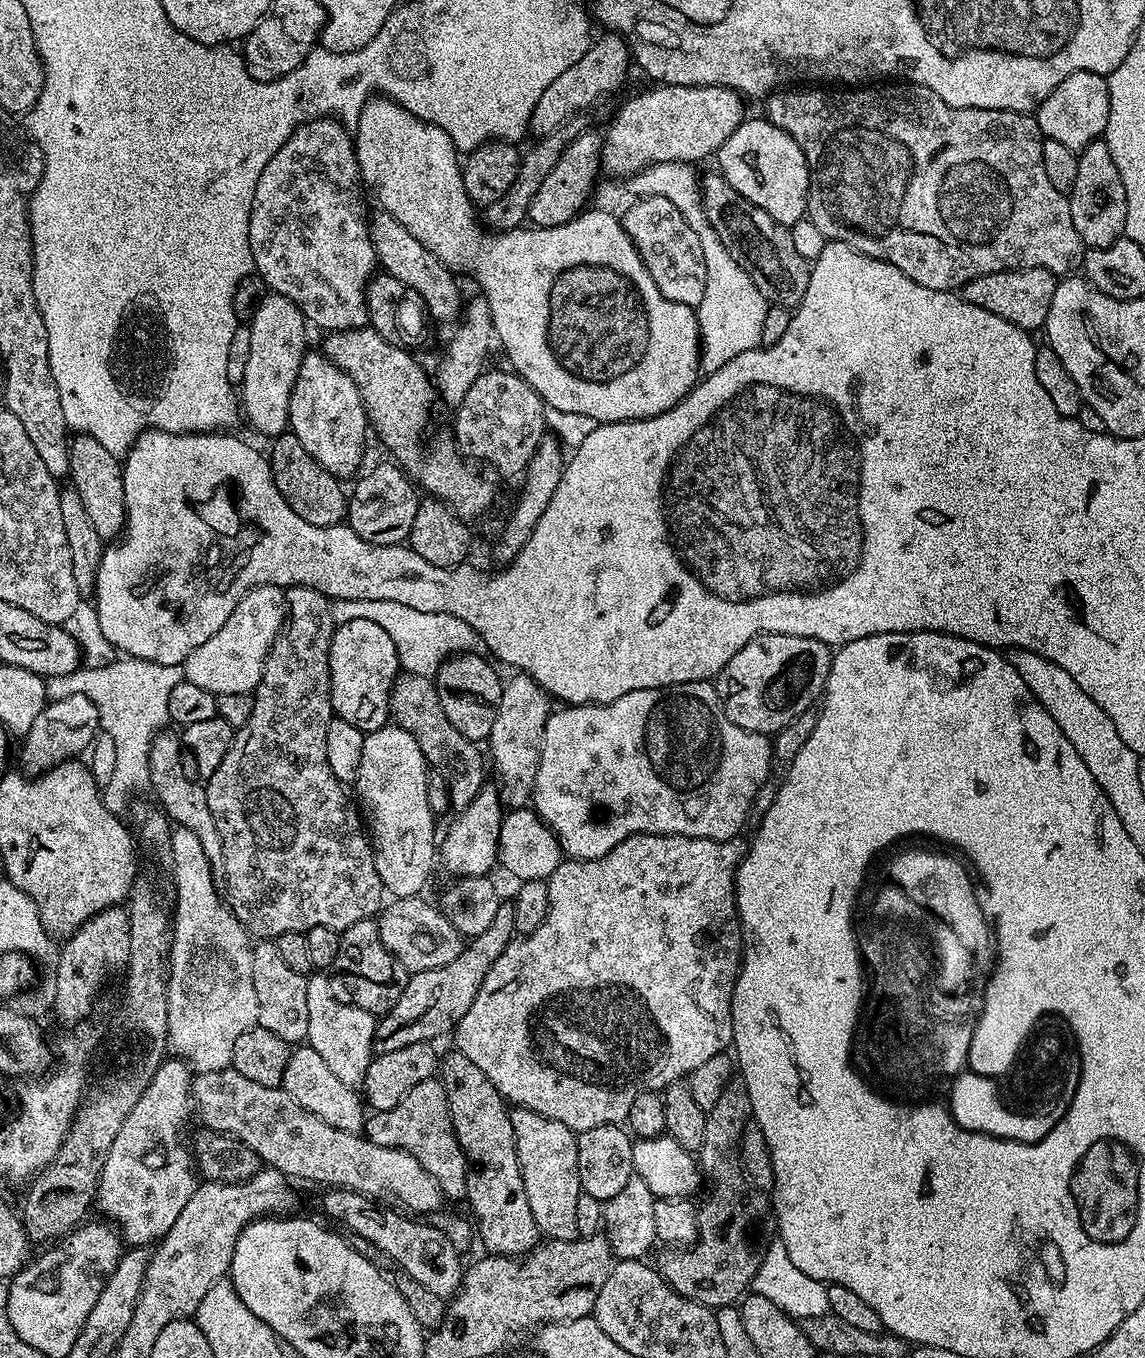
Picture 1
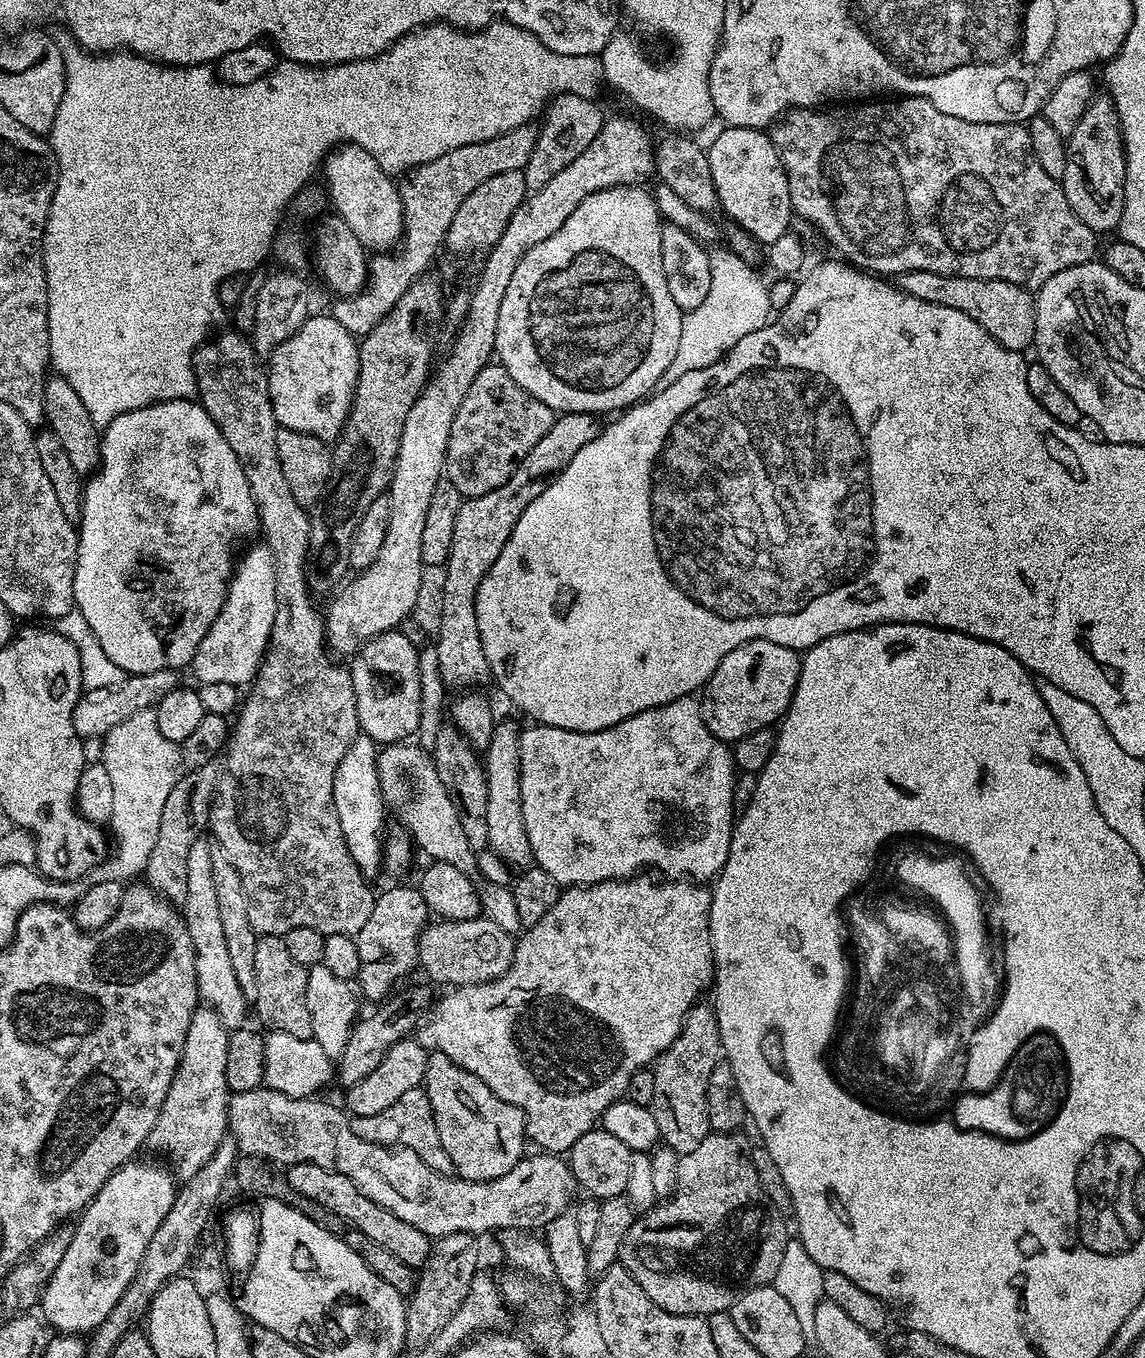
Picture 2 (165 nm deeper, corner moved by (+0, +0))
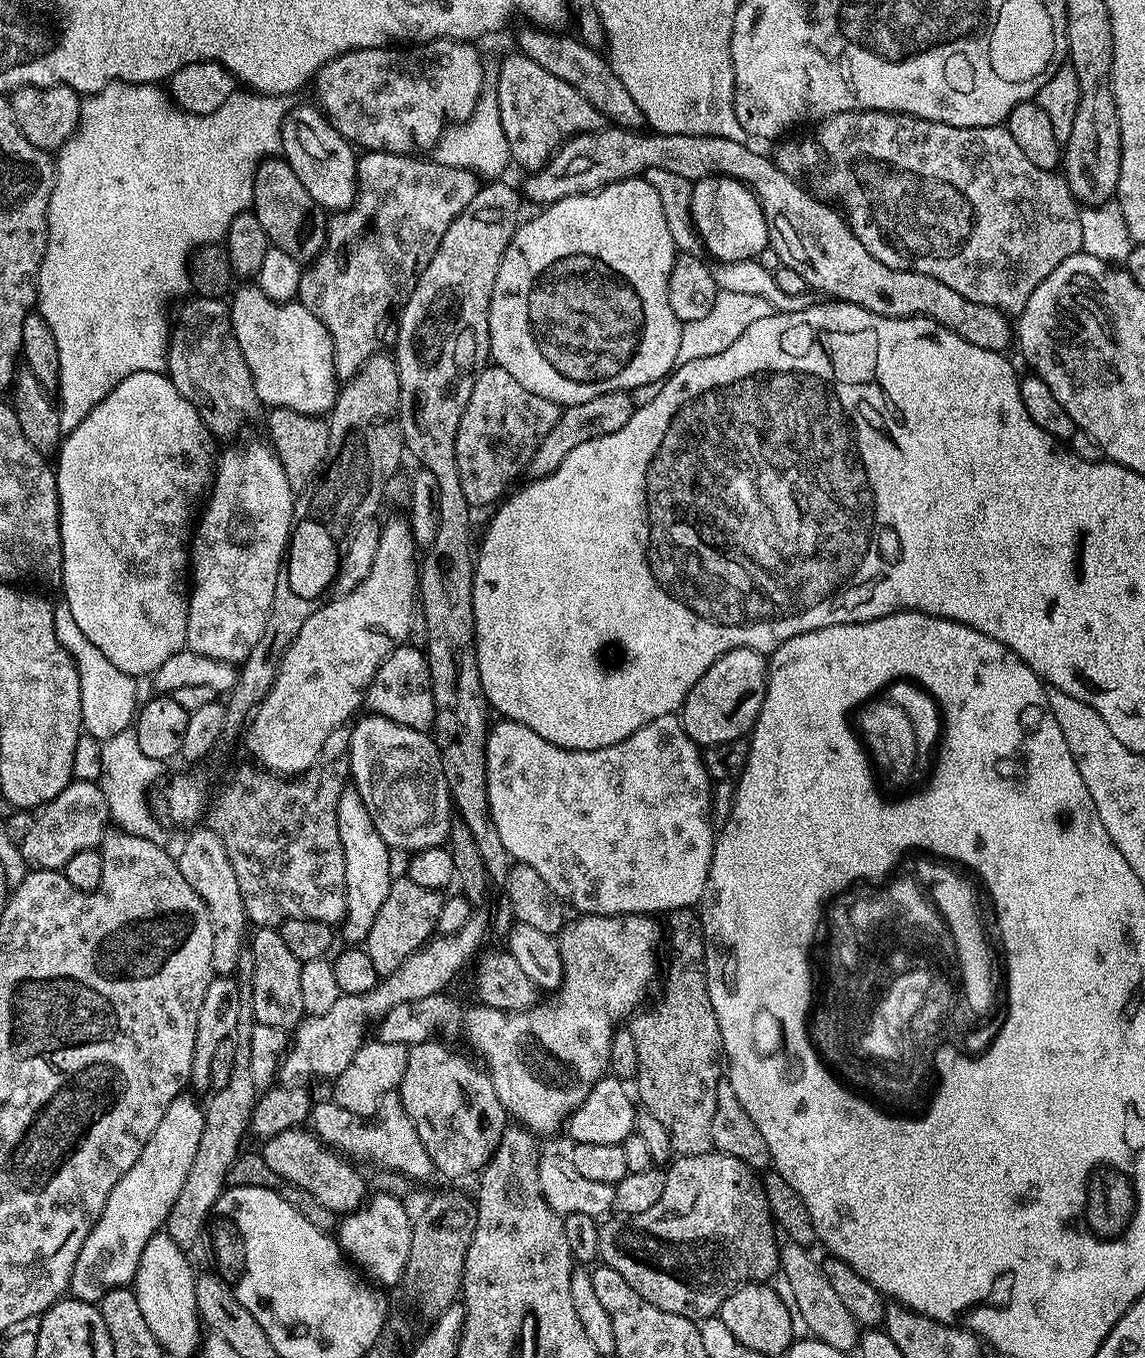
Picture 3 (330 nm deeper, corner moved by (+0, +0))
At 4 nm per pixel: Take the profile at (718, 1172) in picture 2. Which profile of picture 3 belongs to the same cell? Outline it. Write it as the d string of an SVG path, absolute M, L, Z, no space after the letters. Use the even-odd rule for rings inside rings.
M715 1150L693 1156L677 1155L675 1159L667 1165L662 1198L658 1198L650 1210L627 1218L605 1219L600 1224L599 1259L603 1267L618 1270L618 1274L622 1274L646 1302L658 1306L658 1310L699 1322L717 1315L722 1302L734 1289L753 1282L768 1282L777 1275L780 1266L778 1230L768 1209L761 1177L753 1168L738 1162L738 1158L730 1158L730 1154Z

